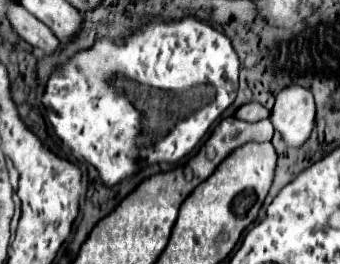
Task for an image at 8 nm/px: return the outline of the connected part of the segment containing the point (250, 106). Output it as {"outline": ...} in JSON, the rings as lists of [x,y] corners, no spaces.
{"outline":[[[246,103],[246,105],[240,107],[240,113],[236,111],[236,117],[240,117],[242,121],[250,121],[250,123],[266,119],[268,115],[270,115],[268,109],[264,105],[260,105],[260,103]]]}

